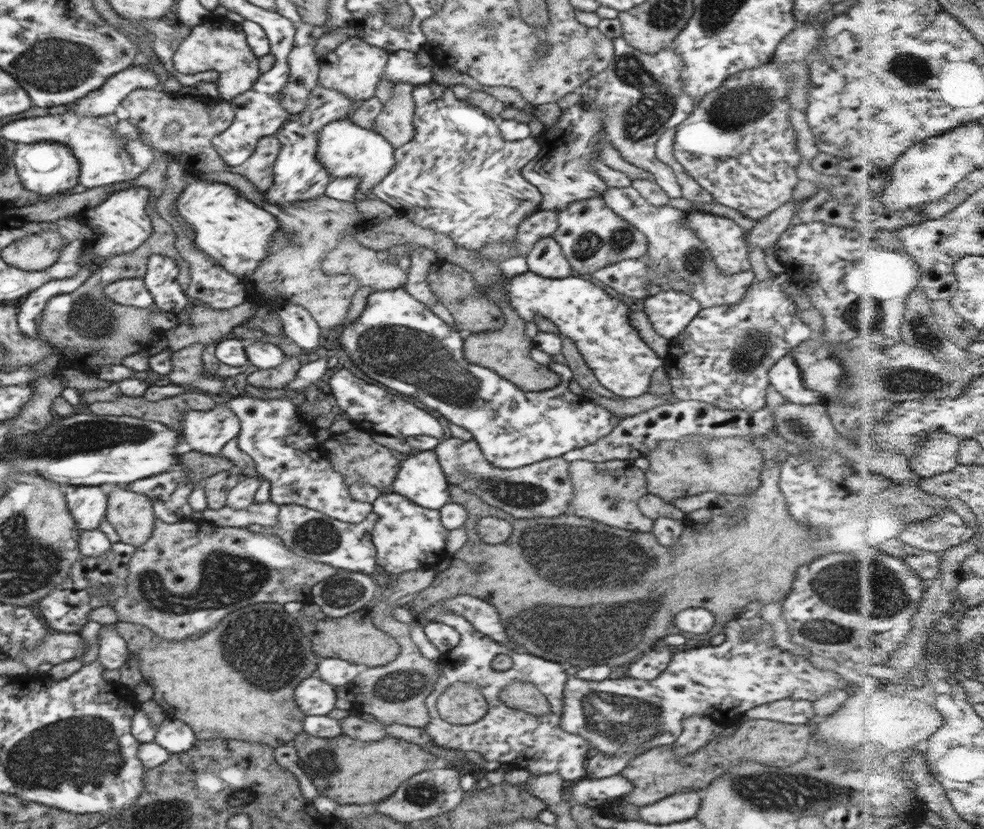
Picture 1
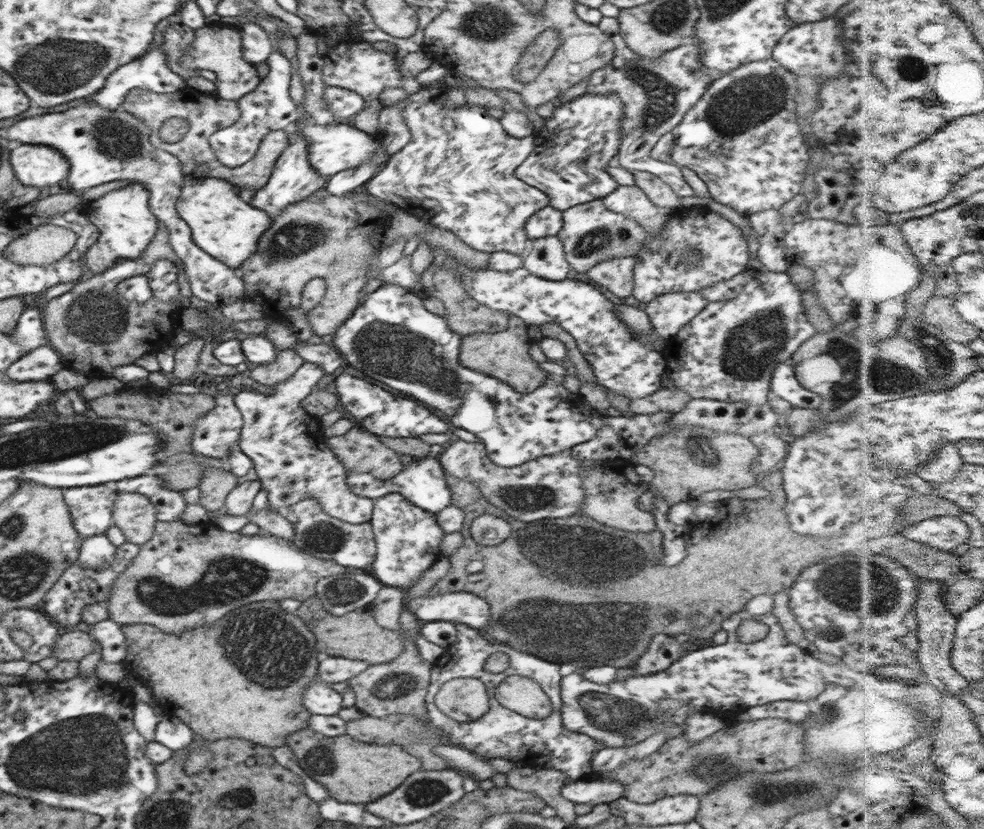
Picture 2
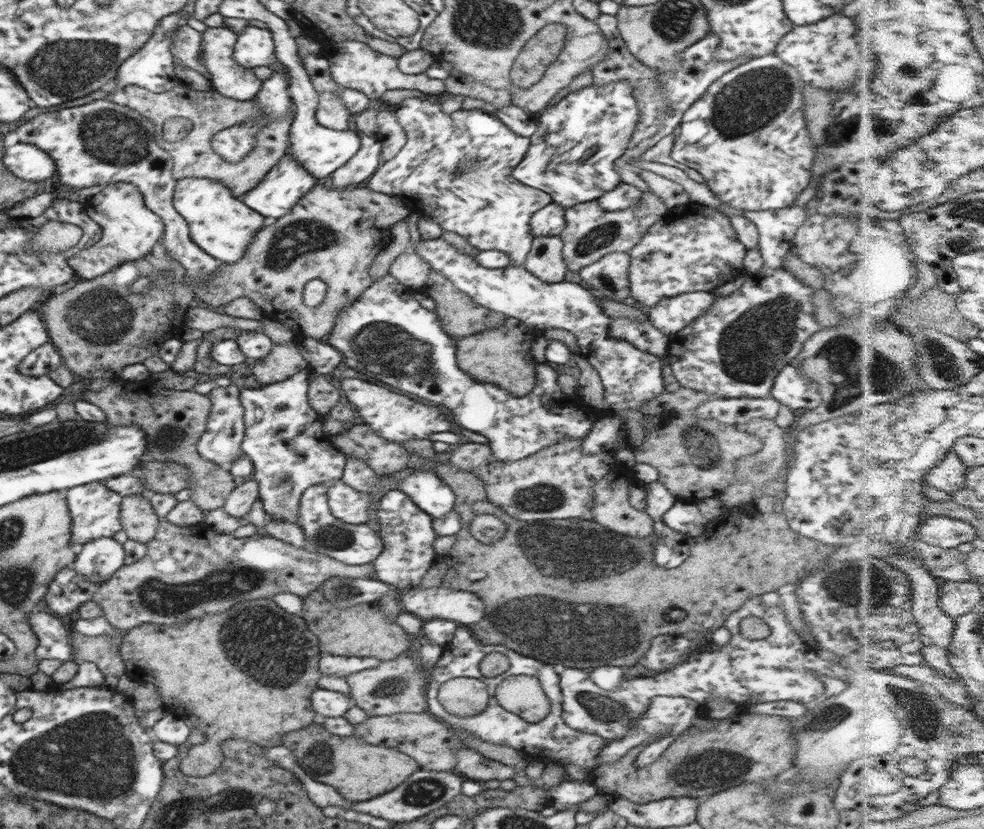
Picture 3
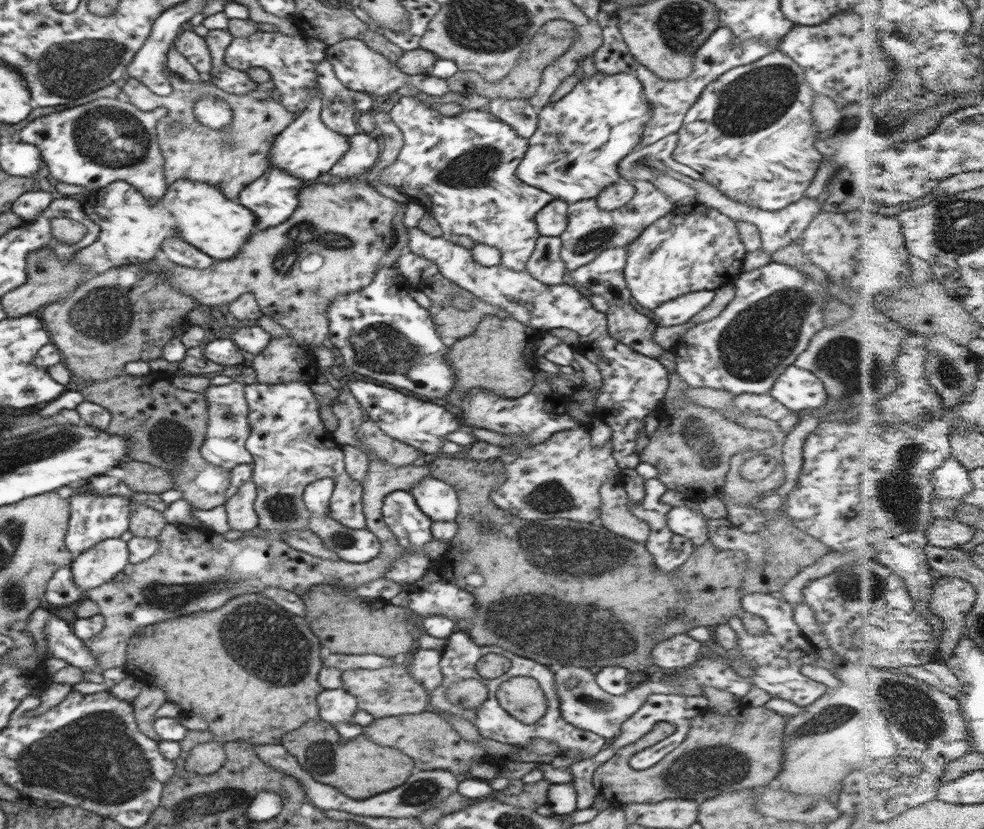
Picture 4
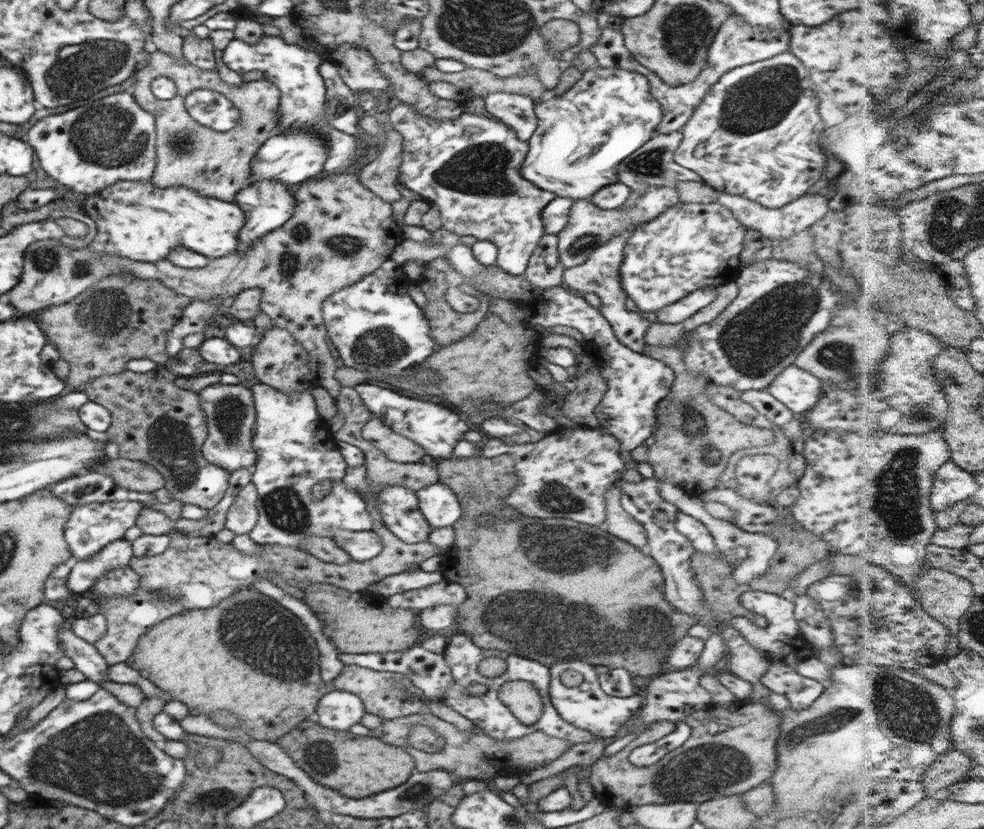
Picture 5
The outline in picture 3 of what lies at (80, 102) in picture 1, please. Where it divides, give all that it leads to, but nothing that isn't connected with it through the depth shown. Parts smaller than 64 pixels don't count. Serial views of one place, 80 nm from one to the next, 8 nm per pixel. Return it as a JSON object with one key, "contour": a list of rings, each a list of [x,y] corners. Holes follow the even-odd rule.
{"contour":[[[179,9],[177,12],[172,12],[164,16],[157,23],[157,27],[153,29],[153,35],[149,37],[149,41],[128,59],[125,59],[120,67],[117,68],[115,76],[110,80],[105,91],[107,94],[115,94],[118,90],[122,90],[125,86],[135,85],[152,93],[167,93],[173,86],[179,83],[176,74],[174,73],[173,58],[170,53],[170,38],[171,32],[175,32],[179,18]]]}

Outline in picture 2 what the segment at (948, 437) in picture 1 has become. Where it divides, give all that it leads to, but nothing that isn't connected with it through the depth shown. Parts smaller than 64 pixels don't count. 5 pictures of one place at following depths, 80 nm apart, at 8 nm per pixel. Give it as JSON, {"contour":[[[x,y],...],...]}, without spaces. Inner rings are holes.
{"contour":[[[947,444],[934,459],[919,467],[917,475],[929,484],[953,482],[964,463],[957,444]]]}

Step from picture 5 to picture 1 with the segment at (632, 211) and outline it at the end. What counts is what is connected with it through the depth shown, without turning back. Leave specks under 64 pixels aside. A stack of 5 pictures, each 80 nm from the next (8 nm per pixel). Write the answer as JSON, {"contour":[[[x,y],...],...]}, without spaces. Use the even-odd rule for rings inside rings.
{"contour":[[[601,197],[570,202],[565,208],[555,211],[557,228],[551,237],[559,244],[563,256],[575,272],[590,275],[615,262],[646,258],[646,236],[622,222],[620,216],[605,206]]]}

